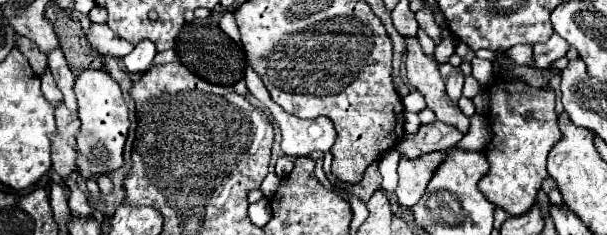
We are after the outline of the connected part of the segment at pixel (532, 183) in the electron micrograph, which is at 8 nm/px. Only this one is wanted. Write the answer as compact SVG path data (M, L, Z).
M496 79L492 87L494 89L488 89L492 97L490 111L486 115L492 129L492 141L486 147L490 171L480 179L478 187L496 207L504 209L512 217L518 217L528 213L536 203L536 193L540 191L542 181L548 177L548 151L560 139L554 91L534 89L516 79Z

